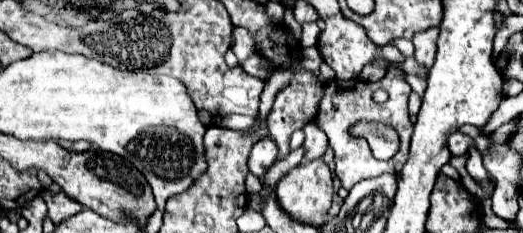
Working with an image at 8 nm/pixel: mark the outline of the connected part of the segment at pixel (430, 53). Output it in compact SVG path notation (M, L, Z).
M427 29L419 31L413 35L413 45L415 45L415 61L425 67L425 71L431 69L433 57L437 51L437 29Z

